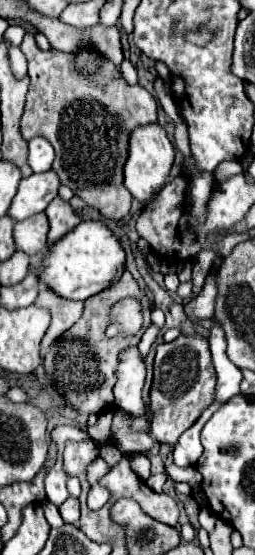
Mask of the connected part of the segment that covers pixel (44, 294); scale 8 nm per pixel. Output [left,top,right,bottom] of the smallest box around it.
[35,287,83,355]

